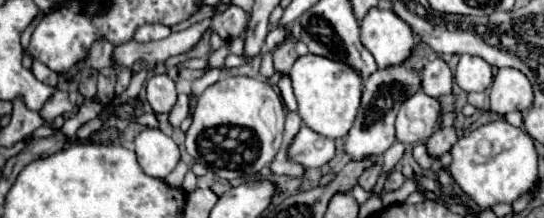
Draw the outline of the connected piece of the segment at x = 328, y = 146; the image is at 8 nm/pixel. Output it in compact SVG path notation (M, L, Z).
M307 125L301 127L297 137L293 139L293 145L289 147L289 157L305 167L321 167L335 155L335 141L327 139L315 131L311 131Z

